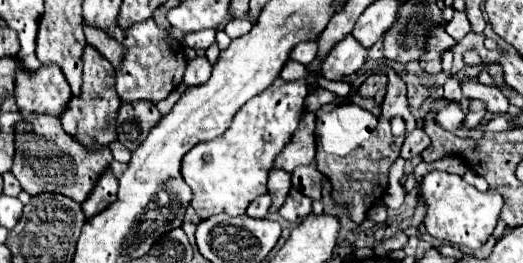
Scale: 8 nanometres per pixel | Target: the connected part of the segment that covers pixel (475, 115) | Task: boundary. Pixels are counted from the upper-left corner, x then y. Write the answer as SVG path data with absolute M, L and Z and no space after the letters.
M472 99L469 102L469 111L463 121L463 126L465 129L474 128L477 126L487 113L486 105L483 101Z

